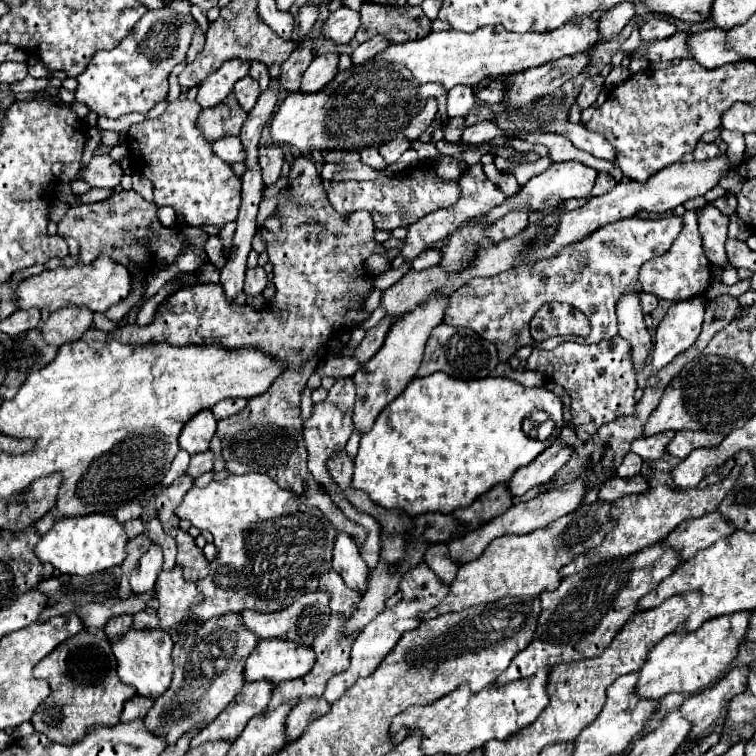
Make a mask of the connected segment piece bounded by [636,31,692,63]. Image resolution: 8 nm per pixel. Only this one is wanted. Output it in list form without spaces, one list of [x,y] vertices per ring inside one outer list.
[[[678,31],[670,39],[664,39],[662,43],[652,43],[650,47],[638,47],[636,53],[646,55],[652,63],[654,61],[674,61],[674,59],[688,59],[690,47],[688,47],[688,33]]]

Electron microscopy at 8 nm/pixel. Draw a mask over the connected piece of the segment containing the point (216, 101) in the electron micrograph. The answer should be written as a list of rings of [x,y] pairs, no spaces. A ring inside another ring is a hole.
[[[232,59],[232,61],[222,63],[222,67],[218,71],[208,75],[208,79],[198,85],[196,101],[202,107],[220,105],[228,97],[228,93],[232,91],[234,83],[248,75],[248,67],[250,67],[250,63],[242,63],[240,59]]]

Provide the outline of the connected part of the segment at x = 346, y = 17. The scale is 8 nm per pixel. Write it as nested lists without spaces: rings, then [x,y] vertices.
[[[340,7],[338,11],[330,13],[322,25],[322,35],[336,41],[336,43],[350,43],[354,33],[360,27],[360,13],[348,7]]]

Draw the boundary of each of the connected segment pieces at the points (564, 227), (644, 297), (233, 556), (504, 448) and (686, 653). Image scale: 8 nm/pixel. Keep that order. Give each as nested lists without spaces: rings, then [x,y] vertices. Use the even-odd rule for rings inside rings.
[[[716,155],[714,159],[706,159],[706,161],[690,161],[690,163],[672,163],[670,167],[654,173],[648,181],[638,183],[638,181],[630,181],[630,183],[620,183],[616,185],[610,193],[600,195],[600,197],[590,197],[588,203],[580,209],[574,211],[566,211],[560,219],[558,231],[552,237],[552,241],[544,243],[540,241],[540,245],[536,245],[522,261],[522,265],[528,263],[536,263],[538,259],[546,259],[550,255],[556,255],[562,247],[576,243],[578,239],[584,239],[586,235],[590,235],[590,231],[596,231],[598,227],[604,227],[608,223],[614,223],[618,219],[626,219],[632,217],[636,211],[648,211],[648,213],[668,213],[674,211],[678,205],[686,203],[688,199],[694,199],[698,195],[706,195],[712,187],[718,185],[718,181],[730,173],[730,161],[728,155]]]
[[[640,293],[640,305],[642,305],[642,313],[650,315],[658,307],[658,299],[650,293]]]
[[[262,473],[228,475],[224,481],[212,481],[202,489],[192,487],[184,495],[176,515],[190,521],[198,529],[208,529],[214,535],[214,545],[218,551],[218,557],[210,563],[210,575],[196,583],[198,591],[204,595],[204,601],[192,607],[192,621],[198,625],[206,623],[210,617],[226,615],[230,611],[240,613],[244,609],[254,609],[260,613],[272,613],[286,609],[298,597],[316,591],[320,575],[332,569],[336,527],[320,509],[302,509],[302,501],[296,497],[296,493],[280,489]]]
[[[434,373],[428,377],[416,377],[412,379],[412,383],[406,387],[406,391],[402,395],[398,395],[376,419],[374,427],[370,433],[364,433],[364,437],[360,439],[360,451],[354,459],[354,475],[352,475],[352,489],[360,489],[366,491],[370,495],[370,499],[382,507],[402,507],[408,515],[422,515],[422,513],[452,513],[456,509],[468,507],[474,499],[478,499],[478,495],[486,493],[490,487],[494,487],[494,483],[506,483],[510,481],[510,477],[516,473],[516,469],[524,467],[526,463],[530,463],[532,459],[536,459],[546,447],[550,447],[554,443],[554,439],[558,438],[562,428],[564,427],[563,404],[558,395],[554,395],[552,391],[548,391],[546,387],[524,387],[508,377],[484,377],[478,381],[458,381],[448,377],[446,373]],[[532,411],[546,411],[552,419],[554,419],[555,430],[552,437],[548,437],[546,441],[536,441],[526,437],[526,433],[522,431],[522,421],[524,417],[528,417]]]
[[[736,611],[734,615],[720,615],[718,619],[710,619],[710,623],[704,623],[698,631],[676,631],[666,635],[658,645],[652,647],[644,667],[640,669],[640,679],[636,685],[636,691],[642,699],[660,699],[666,693],[680,691],[680,693],[696,693],[704,687],[708,687],[714,679],[720,677],[720,673],[736,659],[740,643],[746,639],[746,629],[750,621],[750,611]]]

